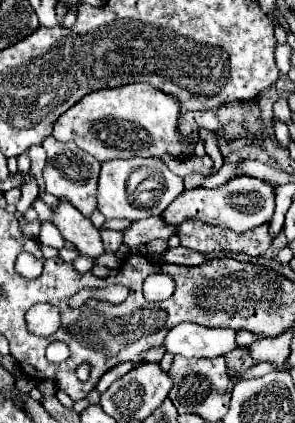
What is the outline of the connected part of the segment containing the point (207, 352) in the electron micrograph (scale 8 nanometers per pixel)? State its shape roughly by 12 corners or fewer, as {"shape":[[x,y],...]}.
{"shape":[[180,323],[164,347],[184,357],[236,349],[236,331]]}

